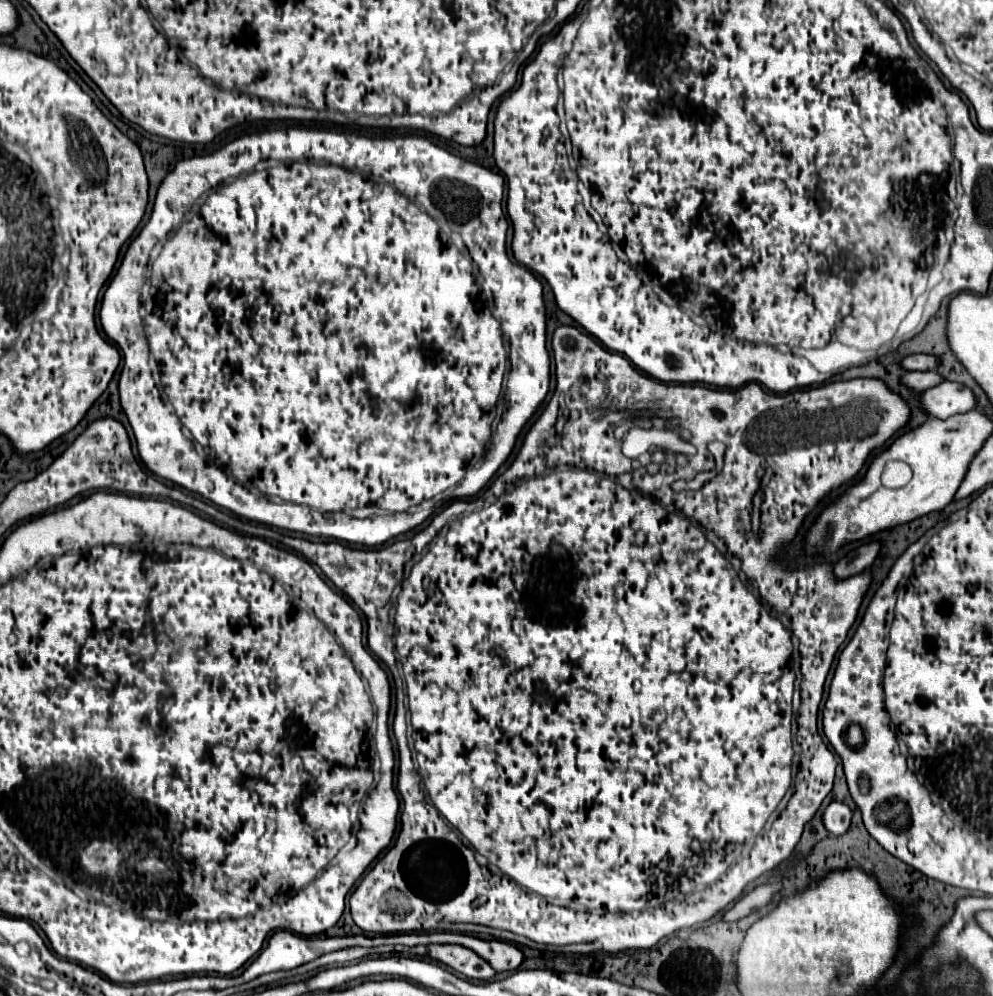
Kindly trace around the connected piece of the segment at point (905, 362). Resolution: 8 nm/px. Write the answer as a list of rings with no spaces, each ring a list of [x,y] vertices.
[[[908,355],[900,363],[900,367],[904,371],[932,371],[934,365],[936,365],[936,361],[926,355]]]

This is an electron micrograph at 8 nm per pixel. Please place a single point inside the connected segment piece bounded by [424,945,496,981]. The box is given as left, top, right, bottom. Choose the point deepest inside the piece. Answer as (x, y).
(462, 960)

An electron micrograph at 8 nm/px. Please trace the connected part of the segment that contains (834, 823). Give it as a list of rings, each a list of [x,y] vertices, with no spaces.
[[[832,801],[822,815],[822,823],[832,835],[842,835],[850,827],[850,817],[852,817],[852,811],[846,803]]]

